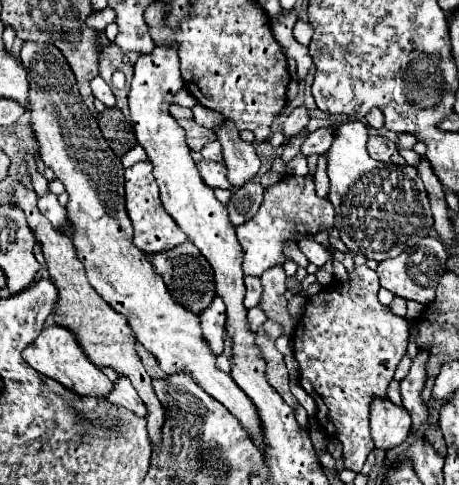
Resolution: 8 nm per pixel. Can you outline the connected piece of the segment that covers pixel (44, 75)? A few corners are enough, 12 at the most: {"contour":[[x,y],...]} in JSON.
{"contour":[[26,41],[30,129],[88,281],[164,373],[262,449],[252,401],[132,243],[124,167],[60,49]]}

